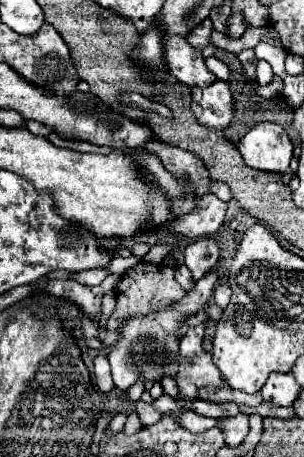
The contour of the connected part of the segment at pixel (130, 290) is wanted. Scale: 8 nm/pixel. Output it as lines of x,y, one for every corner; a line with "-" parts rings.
138,263
132,269
128,269
122,279
116,285
116,307
110,319
106,321
106,329
118,329
128,317
148,311
166,309
174,301
184,297
184,289
174,279
174,267
166,265
152,265
152,263

